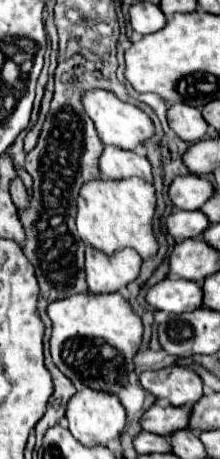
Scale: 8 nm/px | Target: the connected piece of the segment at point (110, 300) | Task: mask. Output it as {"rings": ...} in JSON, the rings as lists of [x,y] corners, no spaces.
{"rings":[[[74,294],[72,298],[50,302],[48,316],[54,324],[50,354],[62,374],[68,378],[76,376],[84,386],[108,394],[118,394],[128,384],[128,374],[134,370],[134,356],[142,344],[144,326],[142,318],[122,294]]]}

